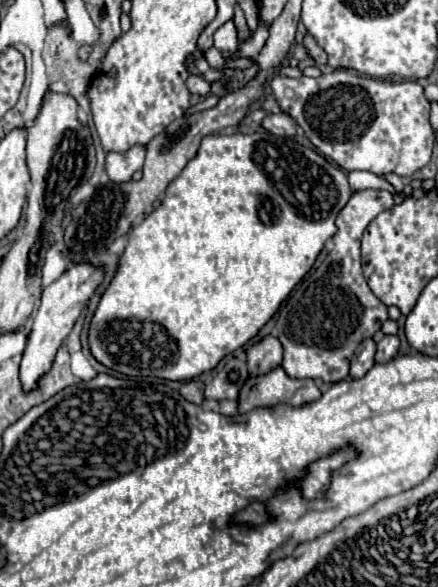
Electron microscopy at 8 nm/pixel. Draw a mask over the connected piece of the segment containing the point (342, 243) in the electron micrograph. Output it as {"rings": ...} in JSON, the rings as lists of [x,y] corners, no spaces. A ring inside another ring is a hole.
{"rings":[[[386,190],[354,192],[336,218],[338,232],[332,236],[334,248],[322,264],[294,288],[286,304],[282,304],[276,330],[284,346],[282,368],[290,378],[312,378],[326,384],[348,378],[350,358],[356,346],[364,338],[372,338],[388,318],[388,308],[372,294],[362,276],[360,238],[368,224],[394,204],[394,196]]]}

